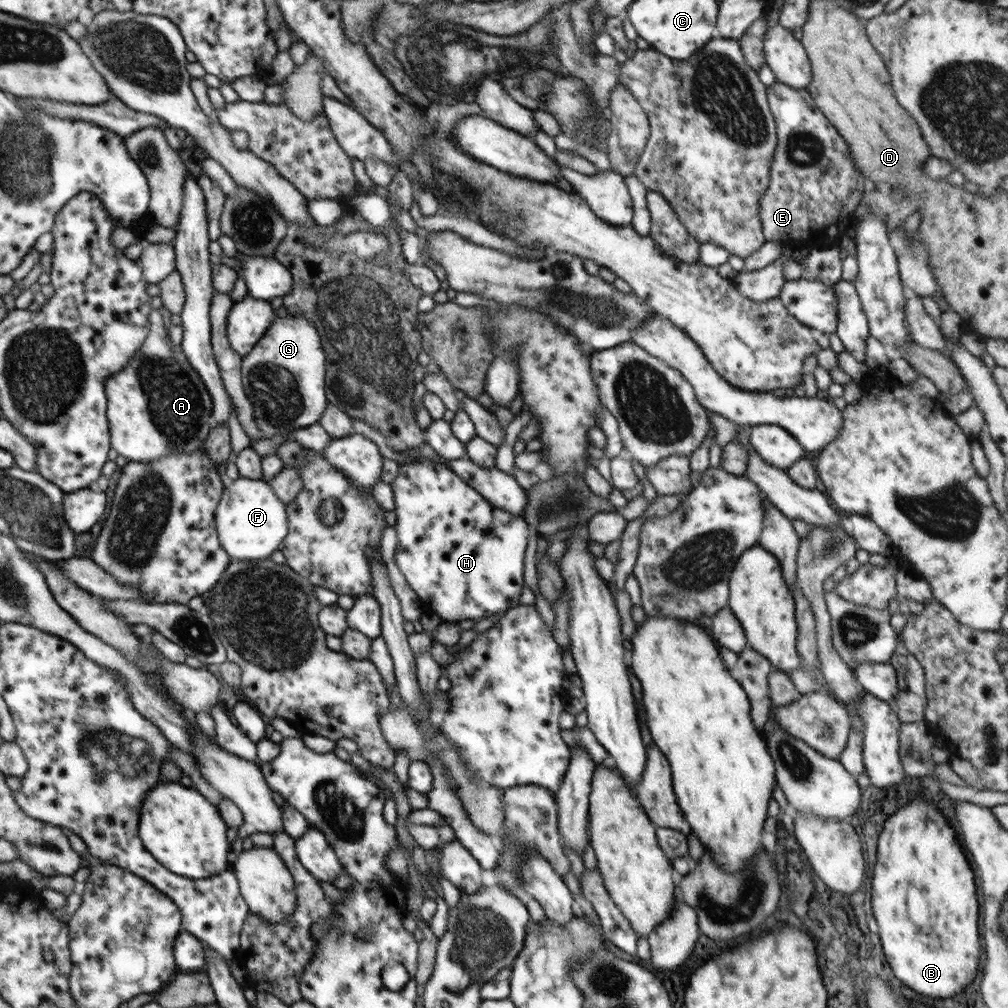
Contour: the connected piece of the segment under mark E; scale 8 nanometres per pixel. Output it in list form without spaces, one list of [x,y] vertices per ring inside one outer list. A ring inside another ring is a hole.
[[[776,82],[767,88],[767,102],[776,122],[777,147],[770,168],[770,182],[760,197],[760,215],[763,235],[767,242],[782,242],[782,238],[806,238],[814,230],[822,230],[834,218],[854,214],[867,185],[866,178],[855,167],[850,147],[834,126],[816,106],[805,89],[794,89]]]

